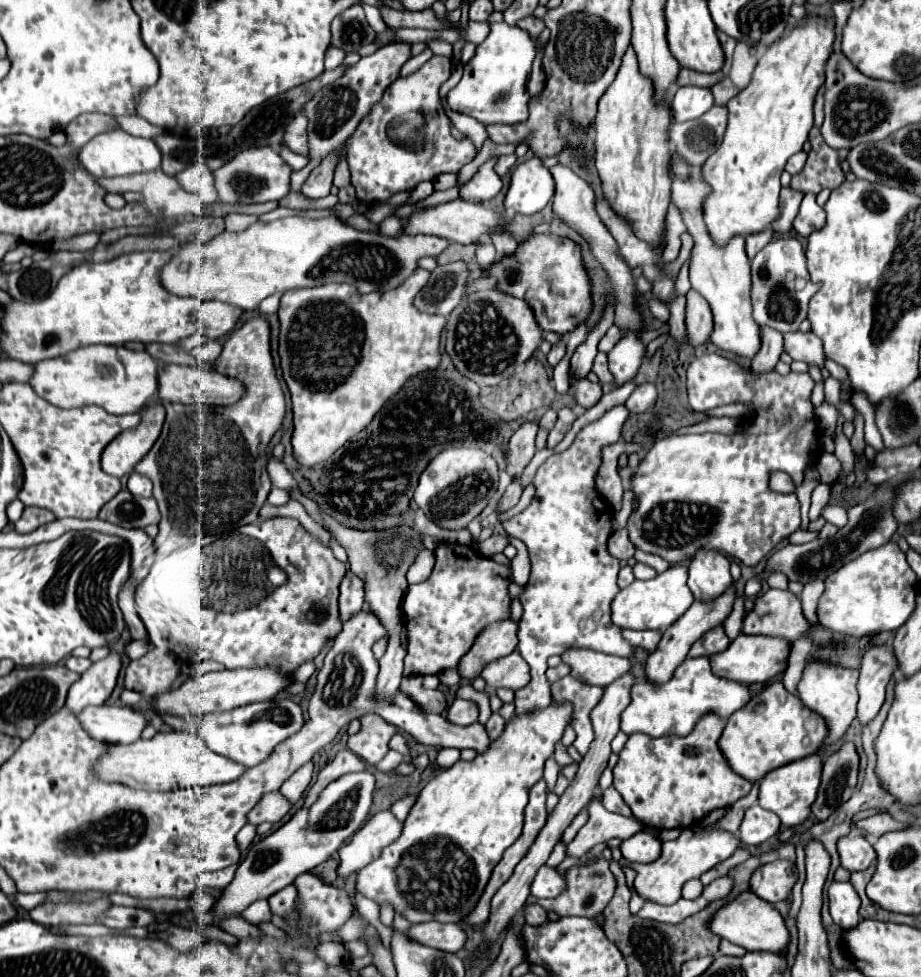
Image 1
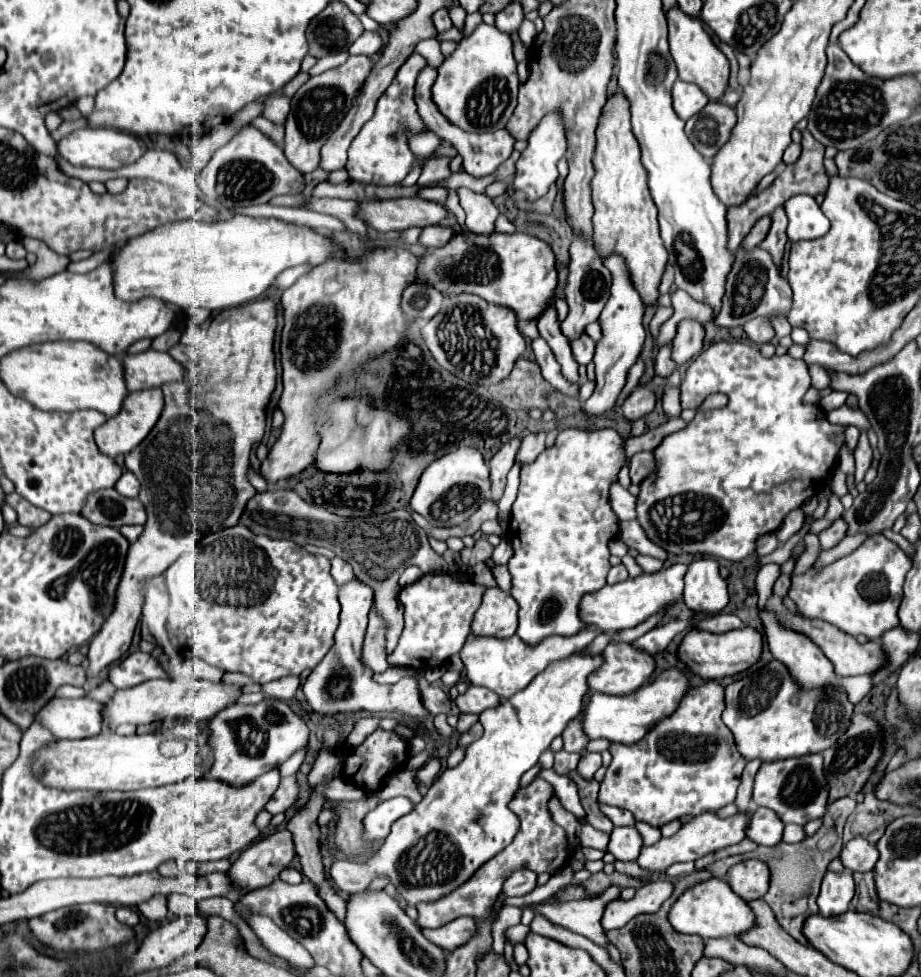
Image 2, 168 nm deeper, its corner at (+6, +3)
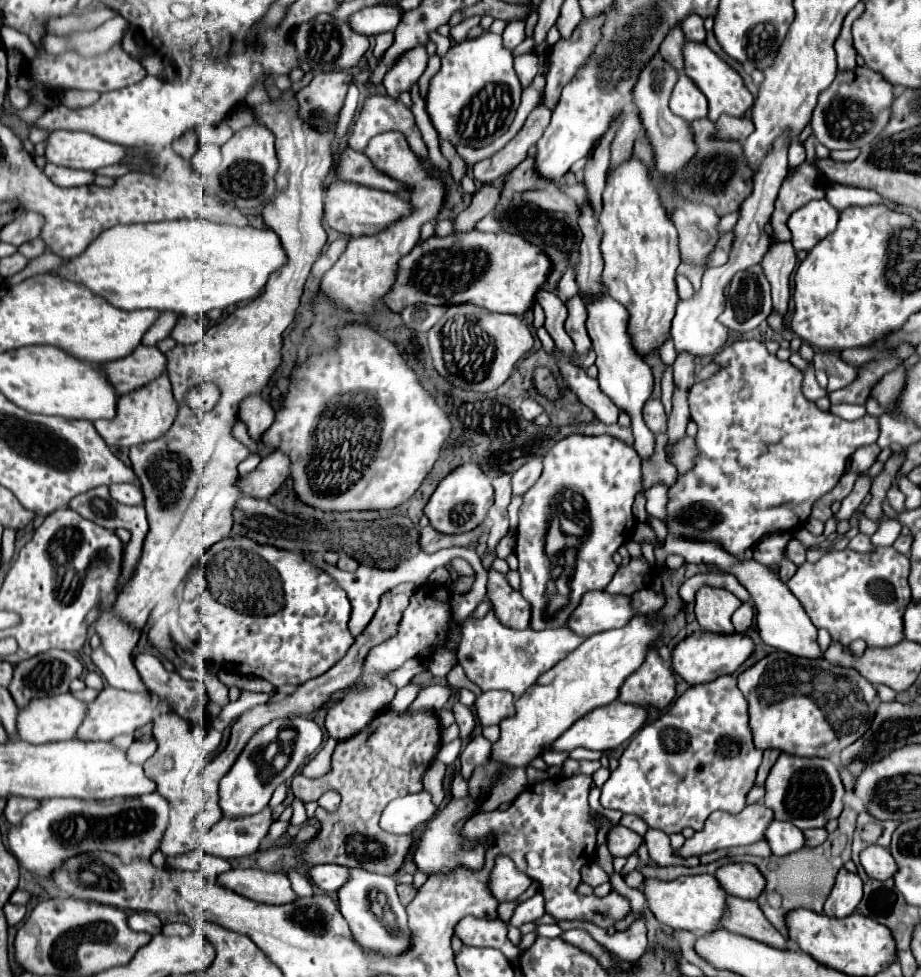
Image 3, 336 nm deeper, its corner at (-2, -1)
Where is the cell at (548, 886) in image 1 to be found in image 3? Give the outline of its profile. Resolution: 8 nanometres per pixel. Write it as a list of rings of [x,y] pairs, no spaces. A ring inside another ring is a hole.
[[[498,856],[488,880],[490,892],[498,902],[516,900],[530,886],[530,882],[532,880],[520,872],[508,856]]]

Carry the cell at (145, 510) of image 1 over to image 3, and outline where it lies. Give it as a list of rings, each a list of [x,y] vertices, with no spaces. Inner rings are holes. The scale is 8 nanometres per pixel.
[[[106,486],[92,488],[90,492],[82,492],[82,496],[74,496],[68,508],[78,512],[80,516],[92,520],[98,526],[108,530],[126,528],[134,538],[134,556],[140,556],[142,542],[148,534],[148,520],[144,506],[124,506],[110,498]]]

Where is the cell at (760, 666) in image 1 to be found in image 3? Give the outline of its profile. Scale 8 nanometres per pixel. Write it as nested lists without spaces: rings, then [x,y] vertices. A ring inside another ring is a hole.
[[[700,630],[676,644],[676,648],[672,650],[672,668],[690,686],[696,686],[716,680],[722,674],[734,674],[752,652],[754,652],[754,644],[744,634],[710,634]]]

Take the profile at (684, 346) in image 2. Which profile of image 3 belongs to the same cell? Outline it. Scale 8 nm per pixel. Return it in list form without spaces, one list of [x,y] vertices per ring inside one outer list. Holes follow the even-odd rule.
[[[680,354],[672,370],[674,370],[674,386],[690,390],[694,384],[694,360],[690,360],[688,354]]]

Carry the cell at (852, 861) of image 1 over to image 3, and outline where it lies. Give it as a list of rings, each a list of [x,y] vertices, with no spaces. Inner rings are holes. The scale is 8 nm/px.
[[[868,846],[860,854],[860,862],[866,874],[874,880],[888,880],[898,872],[896,860],[888,852],[888,848],[882,848],[882,846]]]

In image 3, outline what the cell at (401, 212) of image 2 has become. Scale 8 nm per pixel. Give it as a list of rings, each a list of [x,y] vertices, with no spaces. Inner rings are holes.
[[[332,180],[326,198],[324,198],[324,220],[326,224],[346,236],[362,236],[362,234],[376,234],[382,232],[386,226],[394,224],[402,216],[410,214],[410,204],[398,194],[384,192],[384,190],[374,190],[356,182],[346,182],[346,180]]]

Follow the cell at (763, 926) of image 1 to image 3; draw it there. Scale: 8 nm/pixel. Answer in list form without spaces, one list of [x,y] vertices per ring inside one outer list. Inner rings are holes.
[[[710,874],[680,876],[670,882],[664,882],[658,878],[644,878],[640,892],[646,896],[648,908],[656,916],[656,920],[670,928],[712,932],[718,928],[722,912],[726,910],[726,892],[718,888],[716,878]]]

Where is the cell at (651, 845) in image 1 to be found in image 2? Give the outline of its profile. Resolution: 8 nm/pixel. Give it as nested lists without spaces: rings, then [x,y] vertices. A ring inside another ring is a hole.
[[[614,828],[610,832],[610,844],[608,844],[608,852],[616,858],[616,860],[636,860],[640,850],[642,850],[642,836],[638,836],[636,828]]]

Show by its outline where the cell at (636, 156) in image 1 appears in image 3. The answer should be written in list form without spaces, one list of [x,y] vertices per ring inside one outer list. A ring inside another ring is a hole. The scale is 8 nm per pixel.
[[[626,158],[606,182],[604,210],[600,214],[600,250],[604,258],[602,282],[608,294],[628,310],[630,342],[640,356],[658,352],[660,346],[670,338],[670,322],[678,304],[678,232],[660,206],[654,186],[656,184],[650,182],[646,166],[638,158]]]

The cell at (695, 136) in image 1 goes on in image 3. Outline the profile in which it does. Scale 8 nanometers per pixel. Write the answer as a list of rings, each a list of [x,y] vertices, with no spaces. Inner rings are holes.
[[[720,116],[720,120],[716,122],[718,128],[718,136],[726,136],[732,140],[740,140],[744,142],[750,132],[754,130],[754,124],[750,118],[732,118],[732,116]]]

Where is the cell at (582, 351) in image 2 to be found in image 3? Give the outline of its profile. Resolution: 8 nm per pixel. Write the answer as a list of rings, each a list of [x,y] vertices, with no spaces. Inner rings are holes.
[[[572,296],[568,302],[566,302],[566,308],[568,308],[568,320],[566,320],[566,332],[568,336],[574,340],[574,346],[576,346],[576,352],[580,356],[586,356],[588,350],[592,348],[592,342],[590,342],[590,336],[586,332],[586,308],[584,308],[584,302],[580,296]]]

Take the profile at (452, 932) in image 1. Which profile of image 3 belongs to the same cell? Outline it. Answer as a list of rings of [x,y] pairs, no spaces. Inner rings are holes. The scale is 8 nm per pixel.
[[[466,916],[456,924],[454,934],[468,946],[488,946],[496,948],[508,956],[508,960],[520,954],[518,946],[508,940],[508,924],[502,920],[482,920],[474,916]]]

